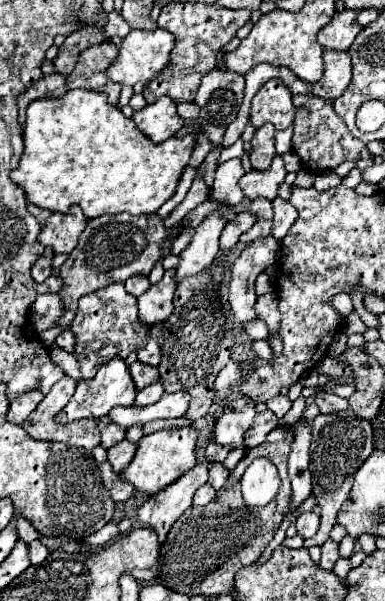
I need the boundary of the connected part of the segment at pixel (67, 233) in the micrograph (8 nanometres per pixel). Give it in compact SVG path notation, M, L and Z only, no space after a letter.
M79 206L71 208L67 214L51 214L39 232L39 242L51 246L55 254L69 254L77 246L77 240L87 224L85 214Z

